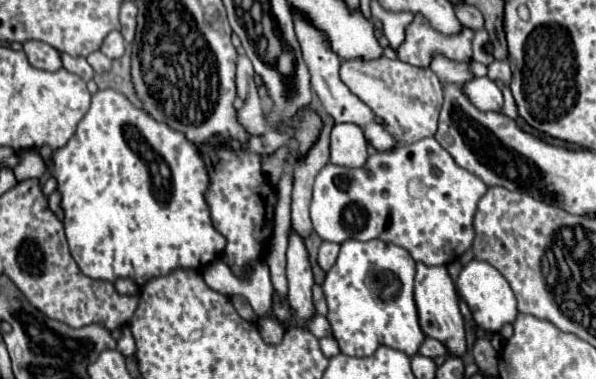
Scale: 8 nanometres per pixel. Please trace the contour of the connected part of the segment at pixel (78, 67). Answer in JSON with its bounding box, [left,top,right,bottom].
[59,52,93,82]

